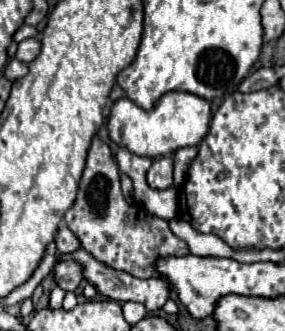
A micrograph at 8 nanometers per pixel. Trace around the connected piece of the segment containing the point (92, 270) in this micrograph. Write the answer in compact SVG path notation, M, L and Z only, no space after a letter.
M77 249L73 255L57 255L57 261L77 261L83 269L83 277L93 283L97 287L97 291L113 301L119 301L119 303L125 303L125 301L137 301L137 303L143 303L147 307L147 311L151 313L157 313L159 309L163 309L163 305L167 303L167 297L169 297L169 289L167 289L167 283L161 281L161 279L137 279L129 273L123 273L123 271L115 271L115 269L109 269L107 265L101 265L97 259L93 259L85 249Z

